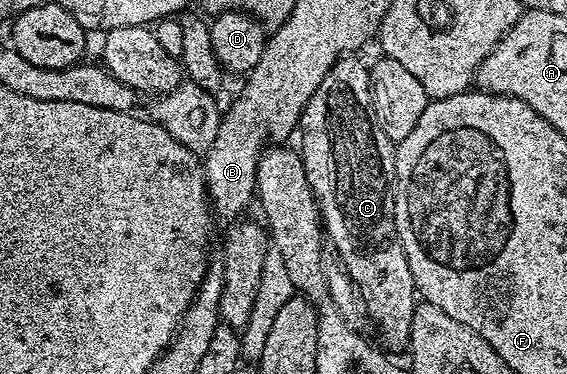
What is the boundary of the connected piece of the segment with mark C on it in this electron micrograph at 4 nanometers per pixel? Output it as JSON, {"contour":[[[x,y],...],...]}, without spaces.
{"contour":[[[344,55],[335,61],[331,70],[325,75],[325,79],[321,79],[321,83],[309,99],[308,105],[304,107],[297,129],[298,132],[303,132],[303,147],[301,146],[303,167],[308,187],[311,189],[313,197],[317,199],[318,213],[322,228],[325,230],[326,240],[328,242],[331,240],[332,247],[339,252],[340,258],[338,257],[338,260],[341,262],[343,270],[351,276],[351,282],[355,284],[355,291],[358,293],[362,308],[365,310],[365,317],[367,313],[368,319],[375,324],[380,339],[391,349],[406,350],[411,344],[411,320],[417,304],[417,290],[413,275],[409,271],[409,263],[403,245],[399,241],[399,232],[395,229],[395,190],[393,186],[395,184],[396,146],[385,135],[385,131],[381,131],[375,118],[375,108],[371,102],[371,70],[368,62],[363,62],[359,55]]]}

